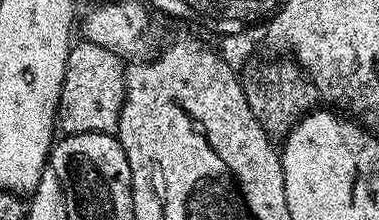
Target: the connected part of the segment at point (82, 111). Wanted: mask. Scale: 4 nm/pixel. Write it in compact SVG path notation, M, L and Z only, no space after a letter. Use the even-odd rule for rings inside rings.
M86 39L80 43L74 43L69 50L57 107L56 127L71 136L84 132L116 133L119 114L125 101L126 65L122 57L111 50L103 50L103 46L95 46Z

